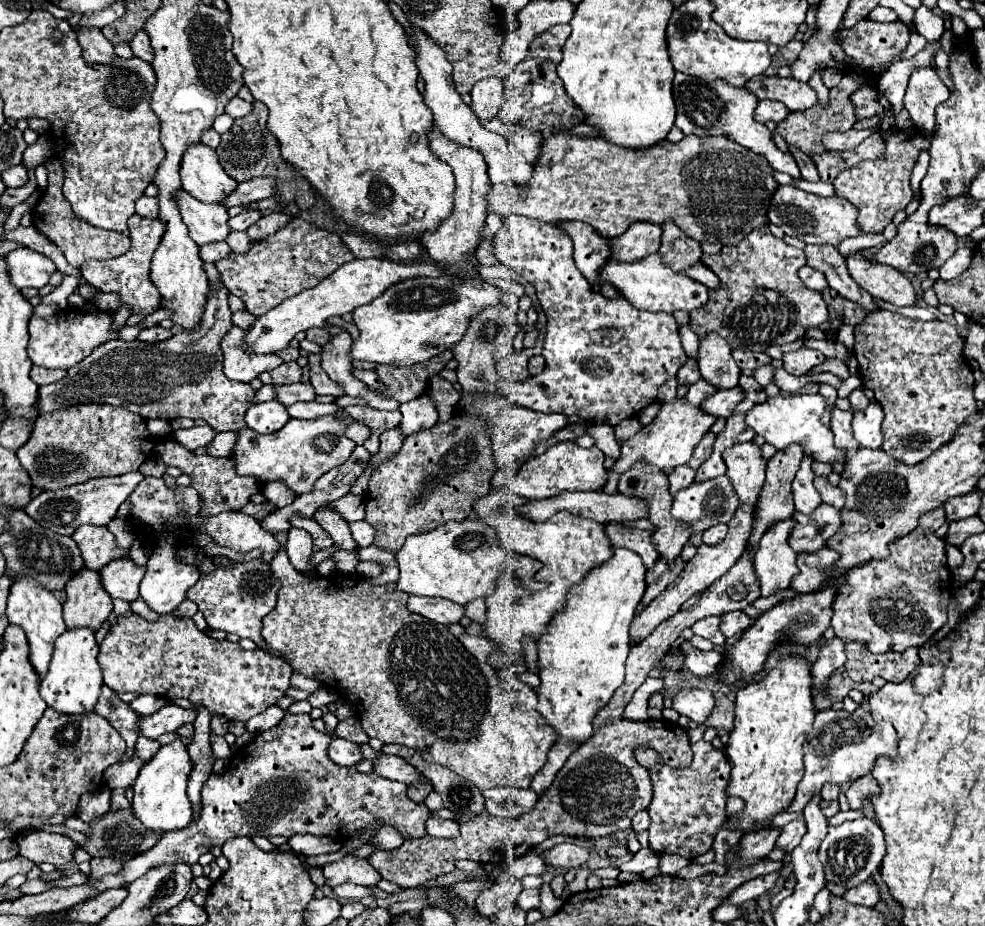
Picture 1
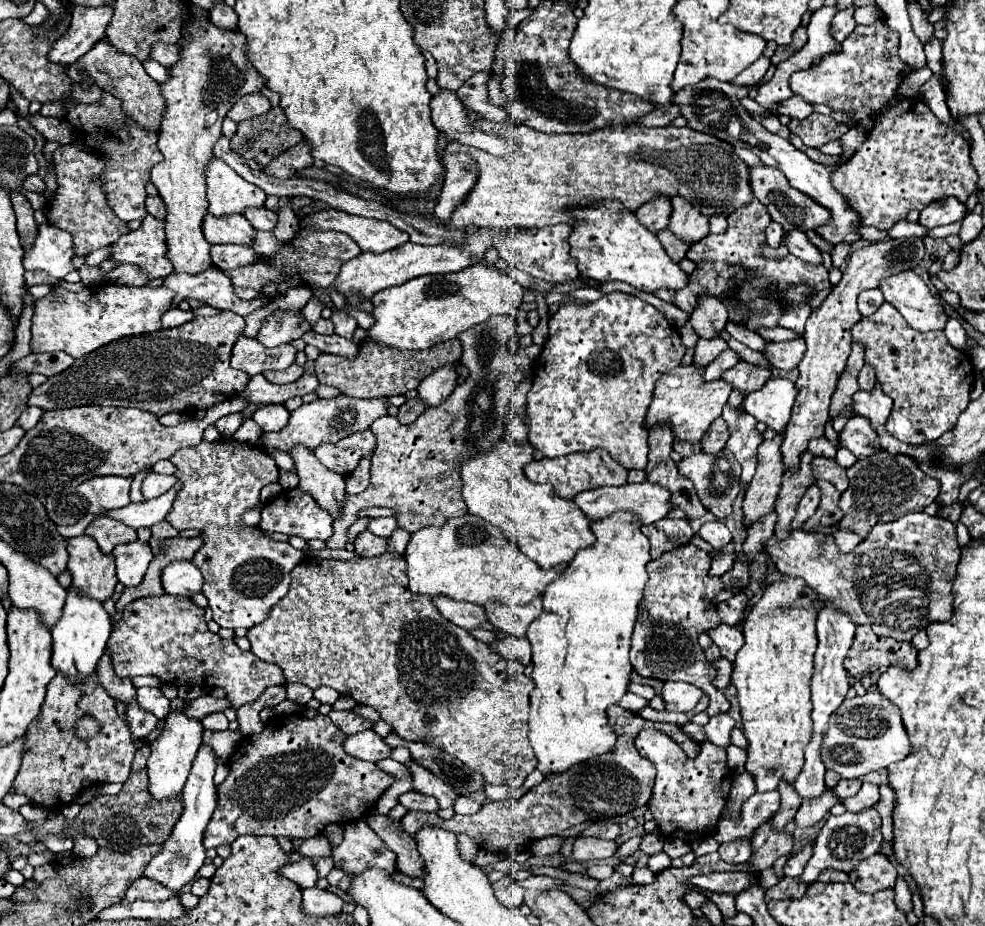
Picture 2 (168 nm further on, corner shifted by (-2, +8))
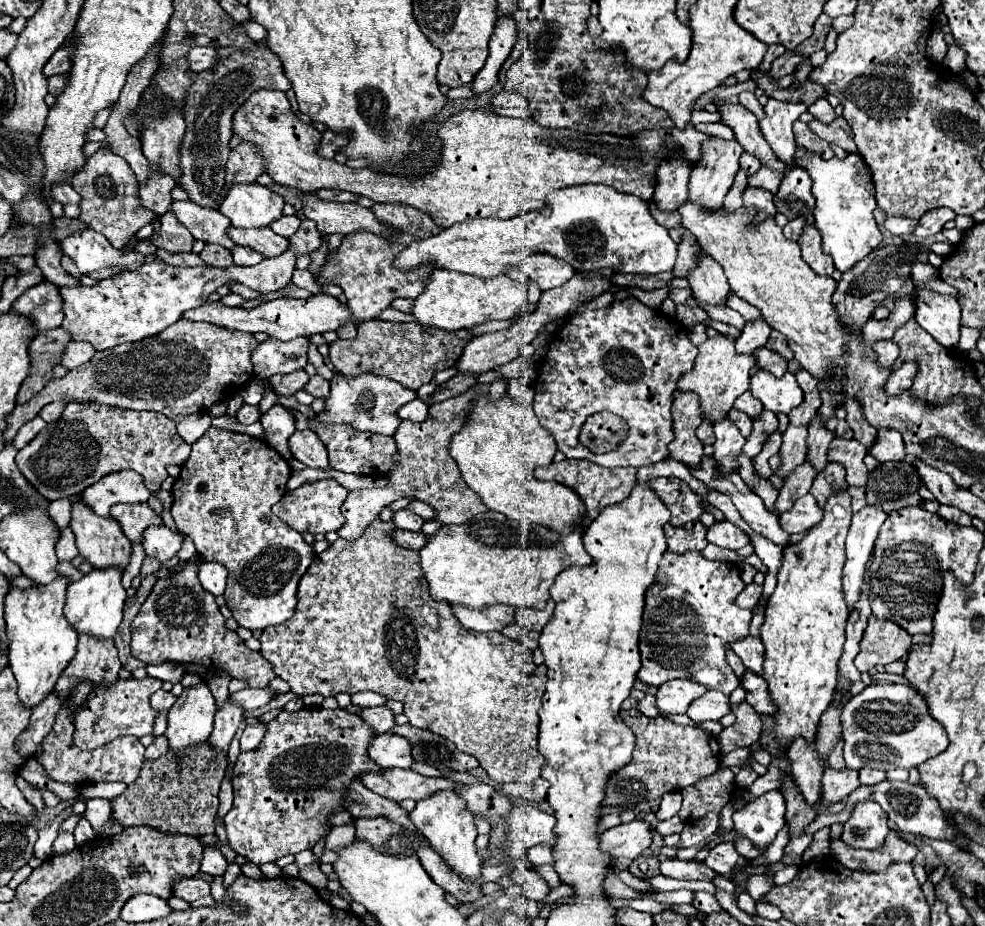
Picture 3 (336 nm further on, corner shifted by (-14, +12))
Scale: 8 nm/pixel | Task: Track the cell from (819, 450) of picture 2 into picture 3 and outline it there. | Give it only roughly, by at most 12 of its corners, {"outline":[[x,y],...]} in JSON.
{"outline":[[833,416],[825,426],[835,436],[847,440],[853,438],[851,428],[847,428],[845,420]]}

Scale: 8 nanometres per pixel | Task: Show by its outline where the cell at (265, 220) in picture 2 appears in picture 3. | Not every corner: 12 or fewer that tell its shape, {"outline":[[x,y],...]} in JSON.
{"outline":[[283,216],[271,224],[275,234],[289,238],[297,232],[301,220]]}

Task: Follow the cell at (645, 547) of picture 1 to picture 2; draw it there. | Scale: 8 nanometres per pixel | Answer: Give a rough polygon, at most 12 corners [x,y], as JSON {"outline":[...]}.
{"outline":[[663,518],[641,526],[651,542],[651,556],[689,542],[687,520]]}

